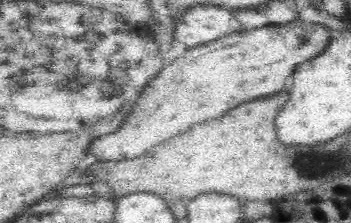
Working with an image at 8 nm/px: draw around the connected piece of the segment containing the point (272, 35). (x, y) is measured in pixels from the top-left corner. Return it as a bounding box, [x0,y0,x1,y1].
[86,19,331,161]

